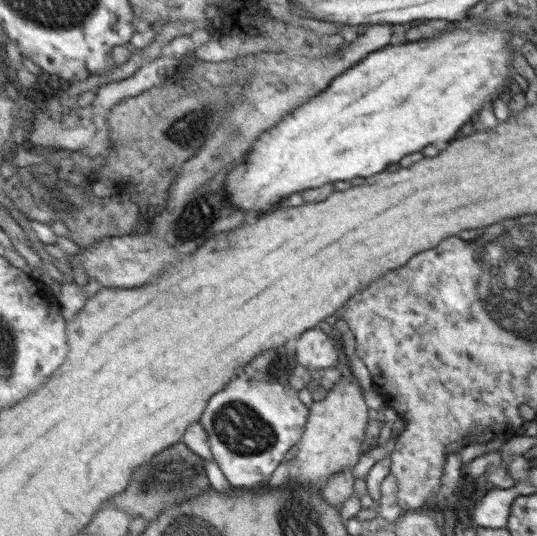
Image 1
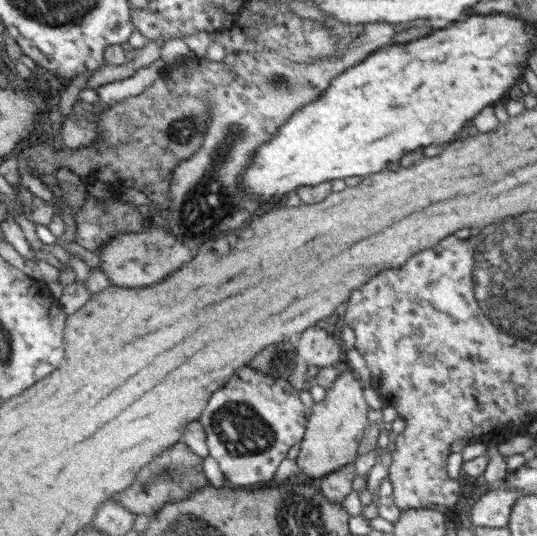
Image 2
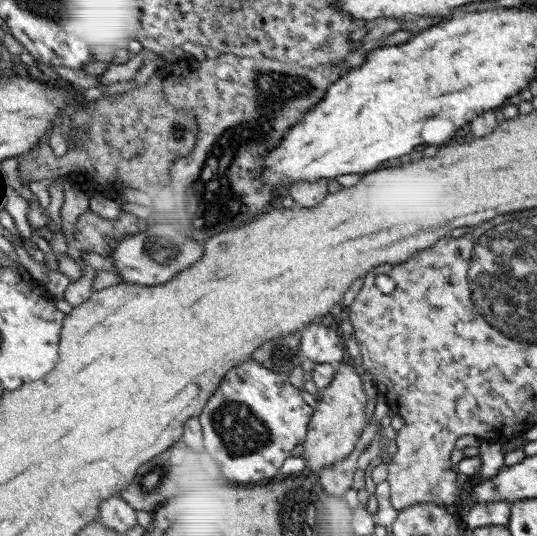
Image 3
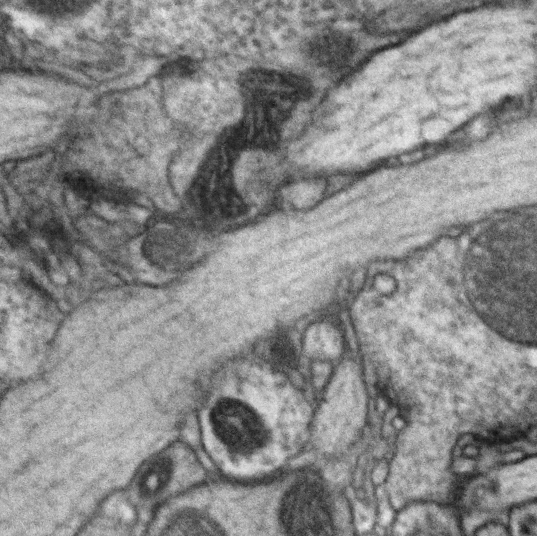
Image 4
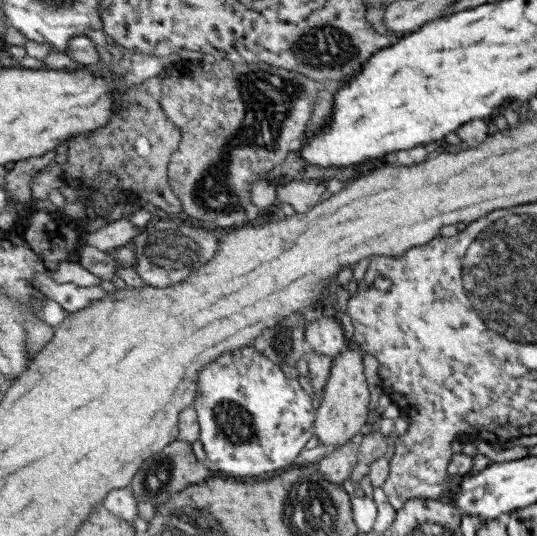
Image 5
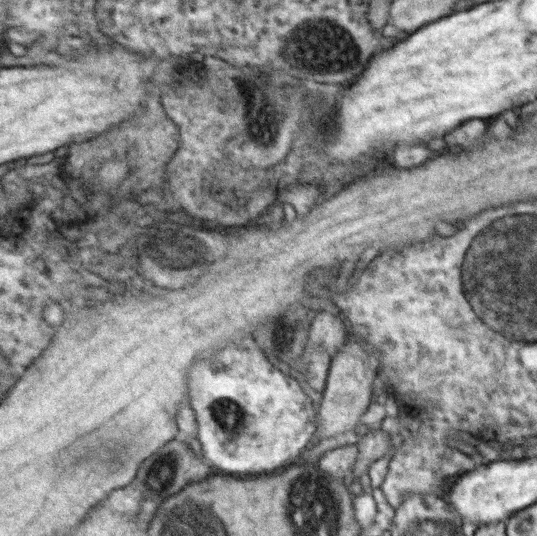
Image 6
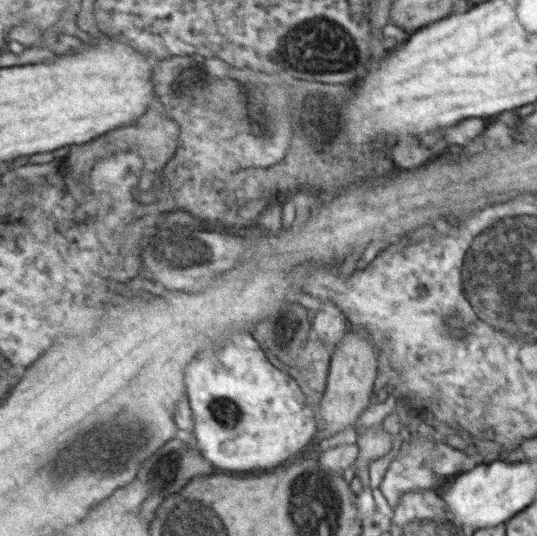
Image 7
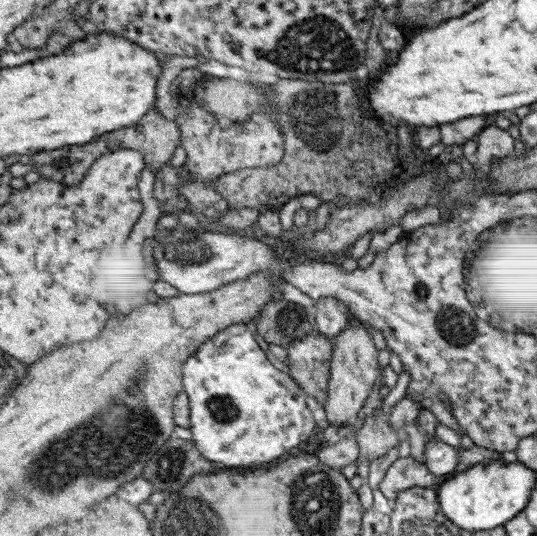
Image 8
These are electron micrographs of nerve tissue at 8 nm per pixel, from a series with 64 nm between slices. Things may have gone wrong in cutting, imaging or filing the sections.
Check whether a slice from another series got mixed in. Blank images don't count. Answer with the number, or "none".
none

